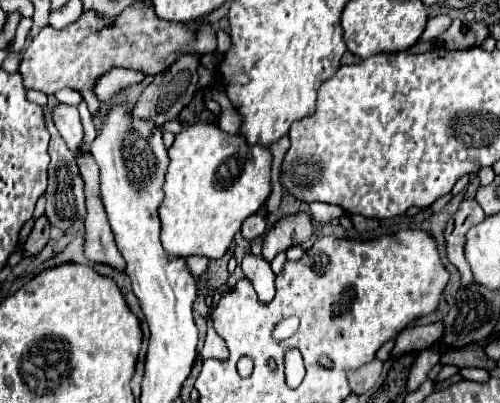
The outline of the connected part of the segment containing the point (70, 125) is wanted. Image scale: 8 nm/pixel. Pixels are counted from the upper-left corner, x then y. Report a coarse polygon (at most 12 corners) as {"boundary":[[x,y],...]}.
{"boundary":[[57,105],[55,127],[73,153],[85,147],[77,107]]}

